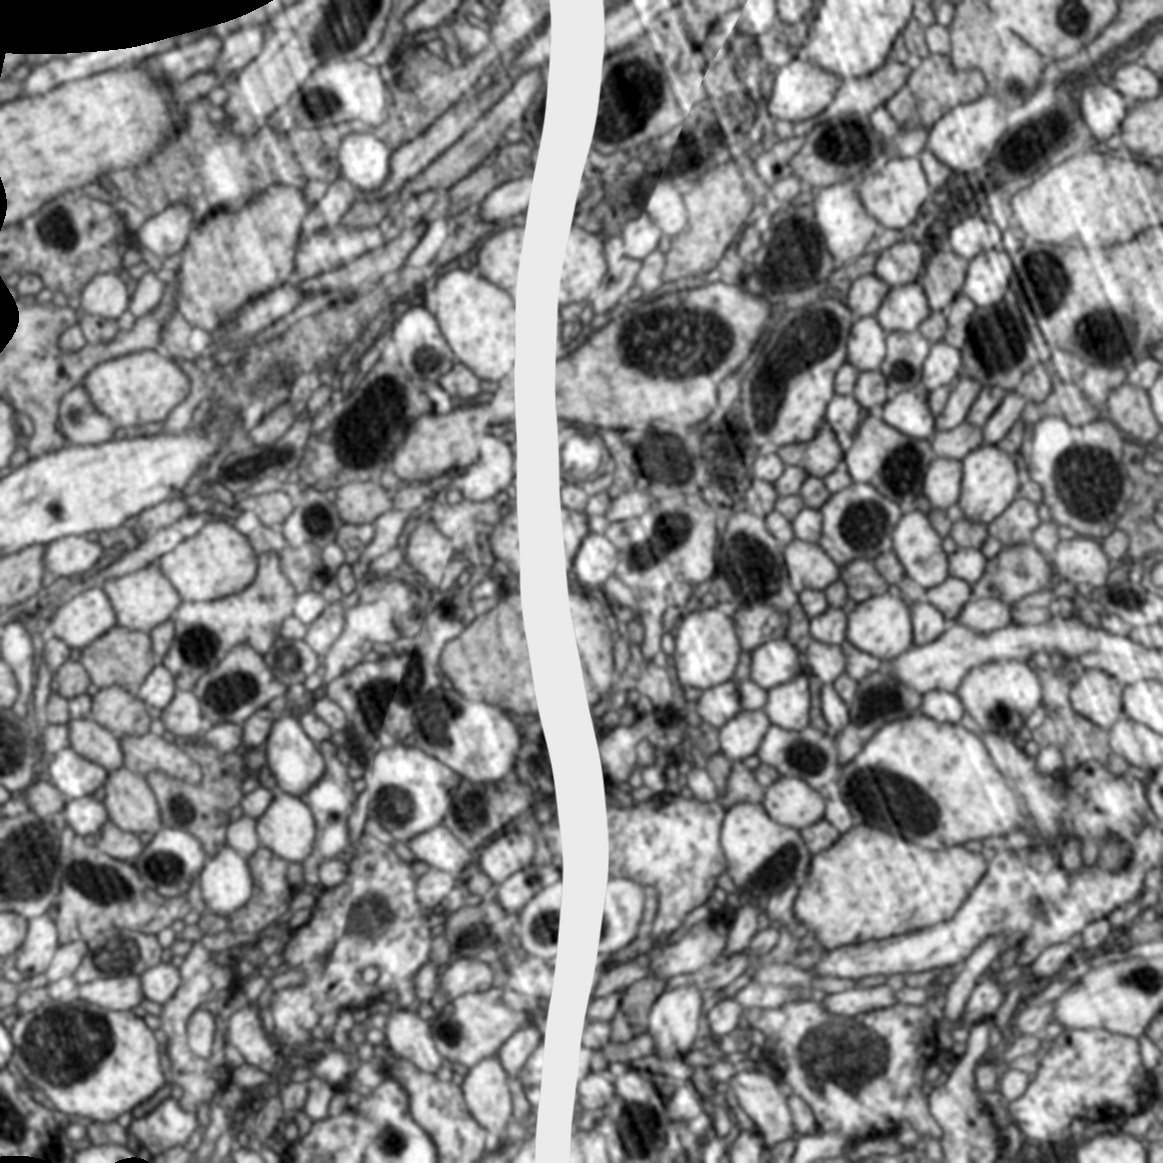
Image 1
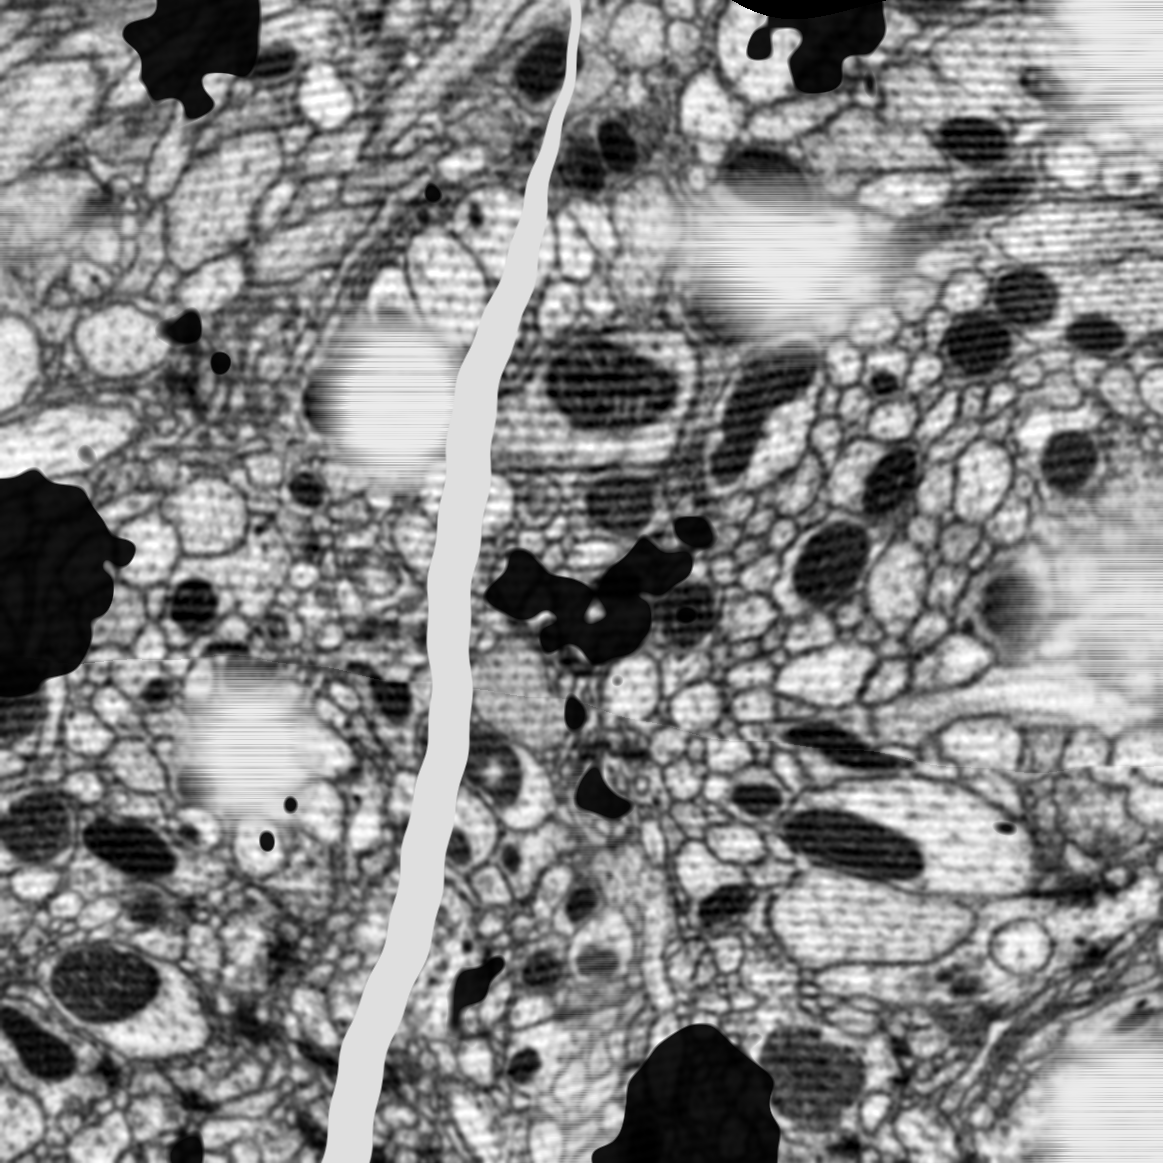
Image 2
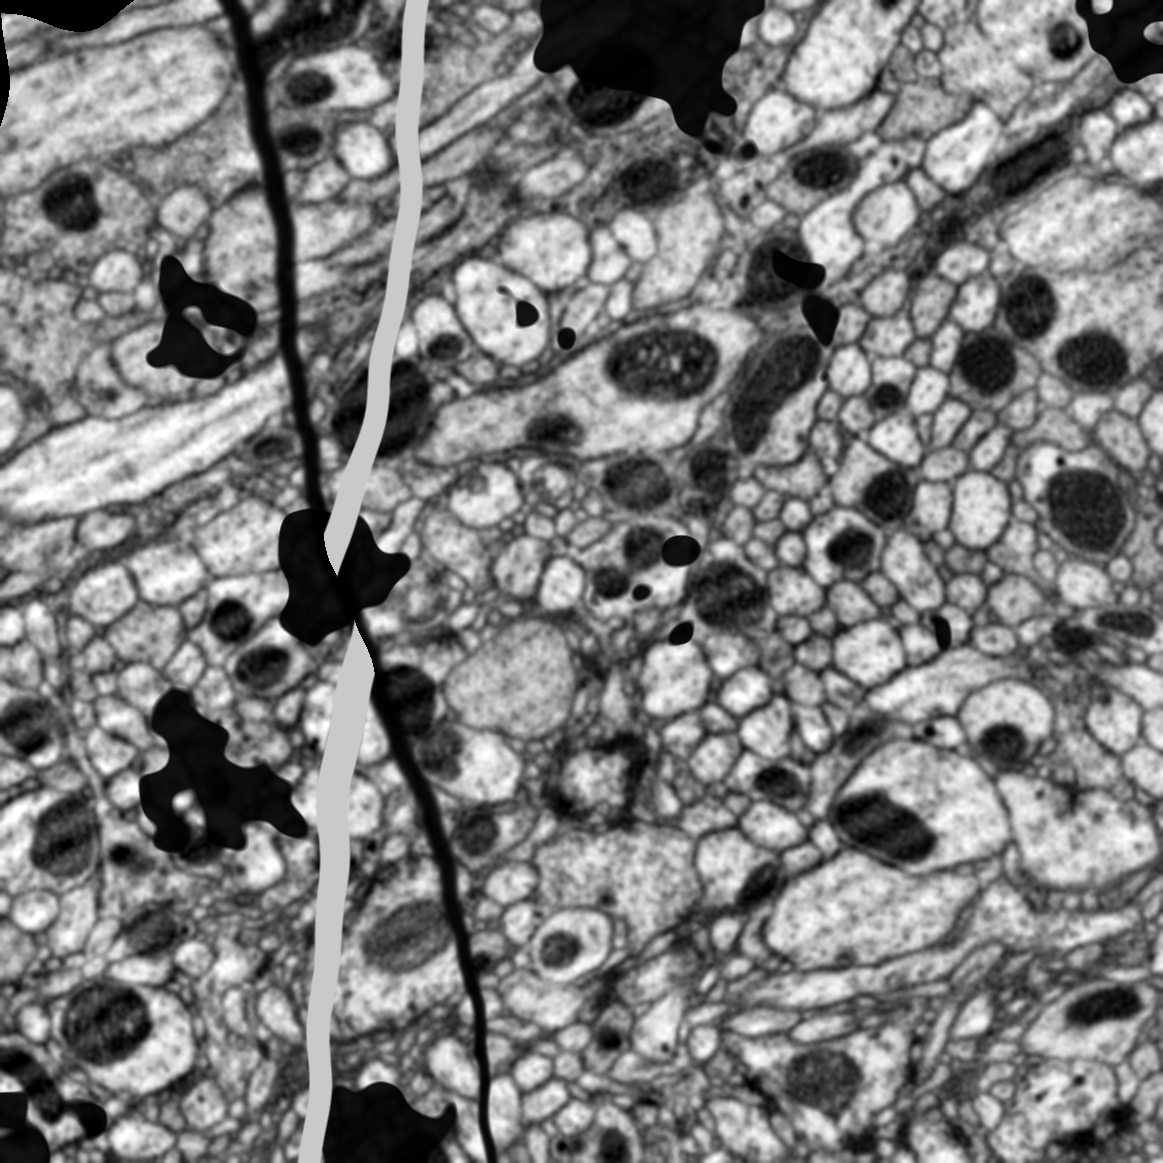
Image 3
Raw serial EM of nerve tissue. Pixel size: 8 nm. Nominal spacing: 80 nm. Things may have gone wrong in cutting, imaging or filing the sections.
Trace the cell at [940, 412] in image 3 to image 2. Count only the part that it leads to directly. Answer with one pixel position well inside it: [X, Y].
[945, 413]

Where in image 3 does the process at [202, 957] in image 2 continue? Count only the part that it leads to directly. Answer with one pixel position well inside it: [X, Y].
[195, 958]

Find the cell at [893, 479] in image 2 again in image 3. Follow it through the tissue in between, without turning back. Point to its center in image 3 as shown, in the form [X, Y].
[882, 490]

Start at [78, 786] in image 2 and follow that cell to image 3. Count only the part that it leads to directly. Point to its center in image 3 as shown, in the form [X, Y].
[128, 790]

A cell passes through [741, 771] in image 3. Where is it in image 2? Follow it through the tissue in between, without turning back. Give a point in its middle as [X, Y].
[755, 795]

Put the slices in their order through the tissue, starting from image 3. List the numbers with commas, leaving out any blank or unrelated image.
3, 1, 2

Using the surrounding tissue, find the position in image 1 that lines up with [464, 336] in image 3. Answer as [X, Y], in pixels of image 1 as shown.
[447, 351]

